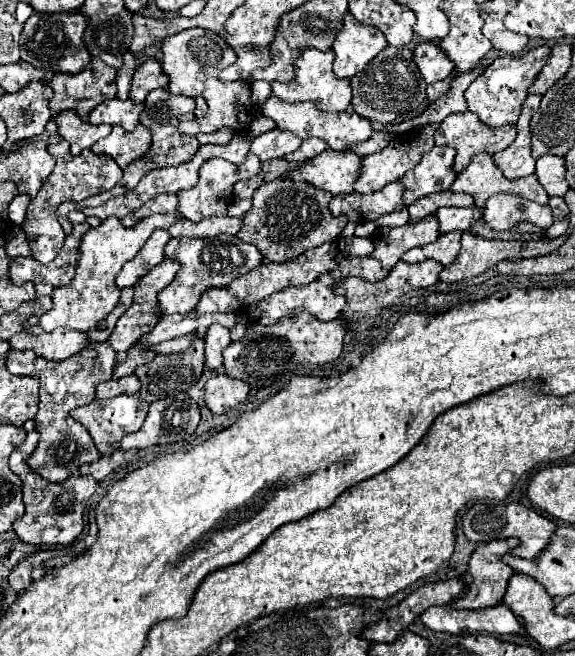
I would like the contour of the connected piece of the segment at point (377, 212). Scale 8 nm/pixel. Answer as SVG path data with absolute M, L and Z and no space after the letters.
M399 181L389 183L387 187L383 187L383 191L377 191L371 195L361 195L361 193L335 195L329 205L333 215L345 213L351 221L357 221L357 223L375 221L377 217L399 211L403 207L405 207L403 185Z

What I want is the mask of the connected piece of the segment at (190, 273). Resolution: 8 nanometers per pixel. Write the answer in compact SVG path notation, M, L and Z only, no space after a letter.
M217 235L213 239L187 239L187 237L171 239L165 247L165 257L181 263L175 281L159 293L161 311L167 315L193 311L205 289L229 285L237 277L253 271L257 265L263 263L263 255L255 245L239 241L239 237L233 235Z

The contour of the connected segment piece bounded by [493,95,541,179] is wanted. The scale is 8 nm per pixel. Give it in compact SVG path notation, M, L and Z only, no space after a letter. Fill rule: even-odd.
M529 95L525 99L521 117L517 121L517 139L507 149L493 155L497 167L503 171L507 179L527 177L535 173L535 157L531 155L531 139L529 139L529 121L533 113L539 109L539 103L541 95Z

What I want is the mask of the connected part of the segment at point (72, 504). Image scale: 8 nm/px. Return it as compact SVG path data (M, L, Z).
M29 431L25 441L21 445L17 445L17 449L13 449L13 453L9 457L11 471L17 473L17 477L23 481L23 503L25 503L25 515L23 517L31 517L29 519L31 525L19 523L19 519L17 519L17 535L25 543L33 543L33 545L69 545L83 531L85 501L95 493L97 481L89 475L83 477L77 473L71 473L69 479L65 479L63 483L45 481L39 473L29 469L29 465L27 465L27 457L37 447L37 441L39 441L39 433Z

